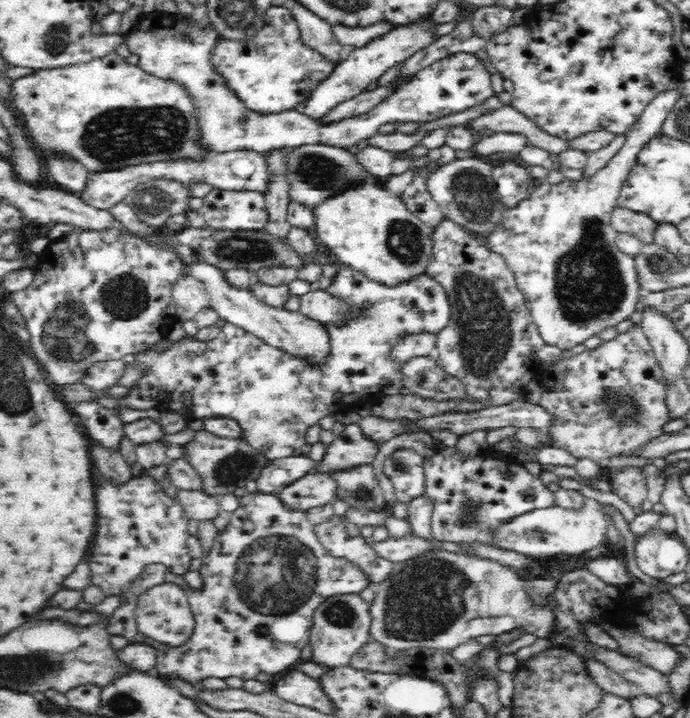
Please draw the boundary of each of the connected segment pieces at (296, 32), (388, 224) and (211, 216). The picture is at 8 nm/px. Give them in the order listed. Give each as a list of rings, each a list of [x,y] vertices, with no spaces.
[[[272,6],[265,15],[265,26],[248,42],[220,41],[215,49],[215,66],[227,79],[248,109],[260,113],[278,113],[296,109],[325,78],[332,74],[332,65],[304,43],[302,32],[292,10]]]
[[[354,178],[330,191],[311,207],[311,211],[315,236],[337,256],[338,262],[386,282],[388,286],[416,272],[426,271],[432,250],[429,240],[432,227],[408,210],[400,195],[386,190],[381,179]]]
[[[212,188],[202,198],[199,212],[204,216],[205,224],[212,228],[265,228],[268,222],[265,196],[259,190]]]

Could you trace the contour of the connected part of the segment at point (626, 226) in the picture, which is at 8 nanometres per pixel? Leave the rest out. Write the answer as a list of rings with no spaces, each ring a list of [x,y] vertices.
[[[618,207],[611,214],[611,225],[617,232],[634,235],[644,245],[655,242],[655,232],[659,229],[659,223],[648,215]]]

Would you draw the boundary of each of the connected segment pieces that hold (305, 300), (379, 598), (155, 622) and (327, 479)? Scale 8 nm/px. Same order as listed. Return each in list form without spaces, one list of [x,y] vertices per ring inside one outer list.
[[[317,289],[300,296],[299,311],[308,318],[322,322],[340,322],[347,310],[343,302],[334,298],[328,291]]]
[[[449,551],[427,552],[418,558],[394,563],[390,574],[373,588],[376,596],[368,606],[370,613],[369,638],[379,642],[386,649],[403,651],[420,650],[424,647],[447,650],[464,644],[470,638],[476,639],[485,634],[500,636],[516,631],[520,634],[534,634],[538,639],[558,640],[562,648],[572,651],[582,660],[597,660],[618,672],[626,680],[635,682],[640,688],[641,694],[656,696],[660,690],[661,692],[669,690],[668,678],[663,672],[622,651],[612,650],[606,646],[597,646],[578,629],[574,631],[570,627],[560,625],[559,615],[555,614],[547,604],[540,605],[534,597],[530,596],[525,587],[525,580],[520,576],[520,573],[494,561]]]
[[[161,583],[152,586],[138,600],[135,617],[142,634],[171,647],[182,646],[192,636],[195,628],[195,616],[190,602],[180,586],[173,583]]]
[[[308,472],[303,478],[292,482],[280,493],[289,506],[296,510],[306,512],[314,506],[332,504],[338,496],[338,483],[328,474],[312,474]]]

